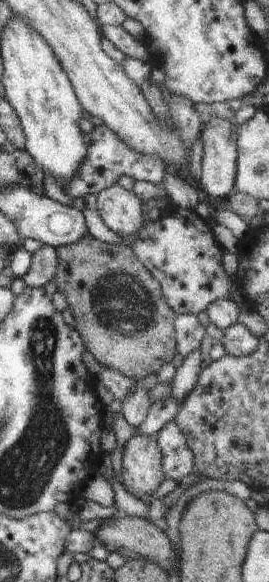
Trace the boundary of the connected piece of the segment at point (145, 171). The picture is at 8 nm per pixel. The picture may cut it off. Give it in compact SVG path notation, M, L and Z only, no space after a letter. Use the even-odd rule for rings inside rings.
M105 125L95 126L92 132L92 138L87 145L87 156L79 168L79 172L73 176L73 180L65 182L63 192L69 197L77 198L86 194L98 195L102 190L109 188L117 183L119 176L129 176L134 181L145 180L153 184L159 184L164 179L165 169L168 165L153 154L139 154L131 150L125 142L121 142L115 132L111 132Z

